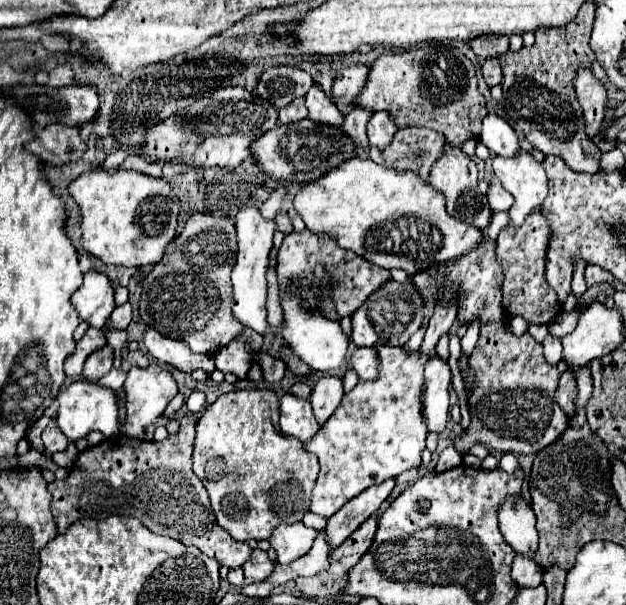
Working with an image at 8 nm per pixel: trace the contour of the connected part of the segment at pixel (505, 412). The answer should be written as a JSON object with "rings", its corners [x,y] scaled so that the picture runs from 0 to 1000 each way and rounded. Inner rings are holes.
{"rings":[[[810,534],[775,537],[768,544],[765,564],[752,583],[752,607],[759,610],[756,620],[765,633],[756,643],[752,660],[749,660],[752,702],[724,732],[733,749],[746,745],[759,732],[775,732],[778,739],[788,739],[794,745],[855,752],[864,742],[871,742],[871,736],[880,736],[883,729],[890,729],[890,722],[896,722],[896,716],[903,716],[903,706],[909,702],[909,689],[903,686],[903,679],[896,679],[896,673],[887,663],[893,613],[890,613],[890,607],[877,603],[867,593],[867,574],[845,550],[839,550],[835,557],[823,557],[813,547]]]}

